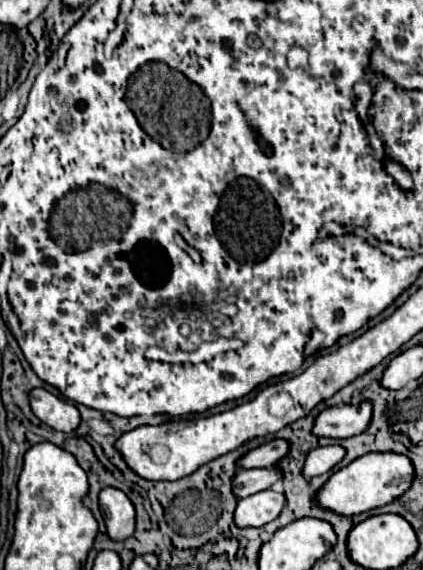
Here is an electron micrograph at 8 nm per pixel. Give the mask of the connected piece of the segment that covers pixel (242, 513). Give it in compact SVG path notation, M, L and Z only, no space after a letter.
M263 490L257 494L251 494L247 498L237 500L235 508L235 524L239 528L259 528L279 516L279 512L285 506L285 496L283 492L273 492L273 490Z

